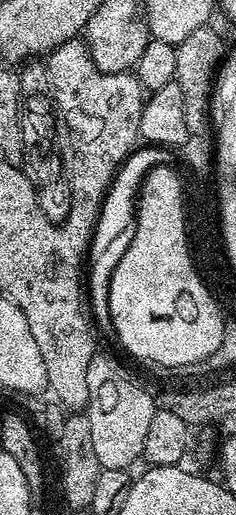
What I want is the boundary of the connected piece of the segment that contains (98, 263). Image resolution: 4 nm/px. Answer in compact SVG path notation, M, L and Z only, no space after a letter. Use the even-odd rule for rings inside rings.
M144 145L132 152L116 172L112 186L104 196L104 203L100 206L100 215L96 219L96 226L90 236L90 246L86 251L86 299L90 304L90 315L94 320L94 327L101 336L110 341L116 339L116 330L110 317L110 281L114 269L118 269L118 261L122 261L122 253L130 249L130 241L134 241L136 232L136 201L140 194L140 185L144 176L153 167L159 167L165 162L165 152L155 145Z

